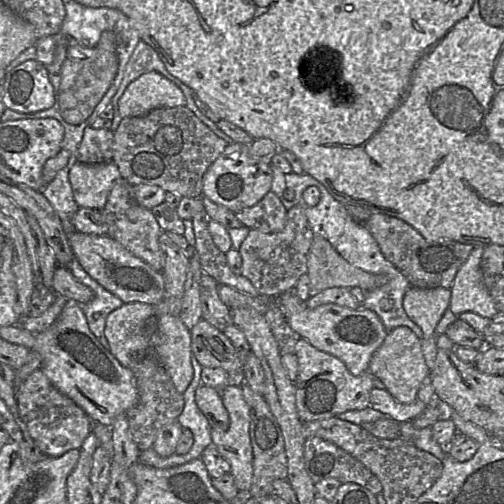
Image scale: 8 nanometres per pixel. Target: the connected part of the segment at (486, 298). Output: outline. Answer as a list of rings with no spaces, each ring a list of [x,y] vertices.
[[[474,246],[467,260],[457,272],[450,288],[449,309],[457,316],[463,312],[473,312],[482,317],[491,318],[499,313],[484,284],[480,269],[485,247]]]

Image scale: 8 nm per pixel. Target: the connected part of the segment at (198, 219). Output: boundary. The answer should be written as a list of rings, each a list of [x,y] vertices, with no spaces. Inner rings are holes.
[[[205,211],[196,213],[192,218],[195,234],[195,254],[199,257],[204,273],[213,277],[218,284],[229,285],[252,296],[258,293],[252,282],[242,274],[235,274],[227,262],[226,254],[214,243],[208,230],[210,220]]]

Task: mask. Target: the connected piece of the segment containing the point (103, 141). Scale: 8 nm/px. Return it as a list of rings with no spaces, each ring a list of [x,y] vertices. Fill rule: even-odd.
[[[87,127],[77,151],[78,162],[105,164],[113,160],[114,132]]]

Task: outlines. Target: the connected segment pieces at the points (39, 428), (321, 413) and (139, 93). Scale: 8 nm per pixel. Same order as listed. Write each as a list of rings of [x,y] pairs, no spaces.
[[[40,369],[16,387],[15,398],[20,419],[39,450],[49,457],[60,457],[72,449],[79,450],[92,432],[92,421],[85,411],[61,393]]]
[[[300,338],[294,354],[298,360],[296,388],[296,408],[302,422],[328,419],[349,410],[370,407],[370,392],[373,388],[384,388],[383,383],[369,370],[360,375],[352,375],[339,358],[323,352]]]
[[[148,72],[125,89],[117,106],[121,120],[124,117],[144,116],[158,108],[185,106],[182,90],[158,72]]]

